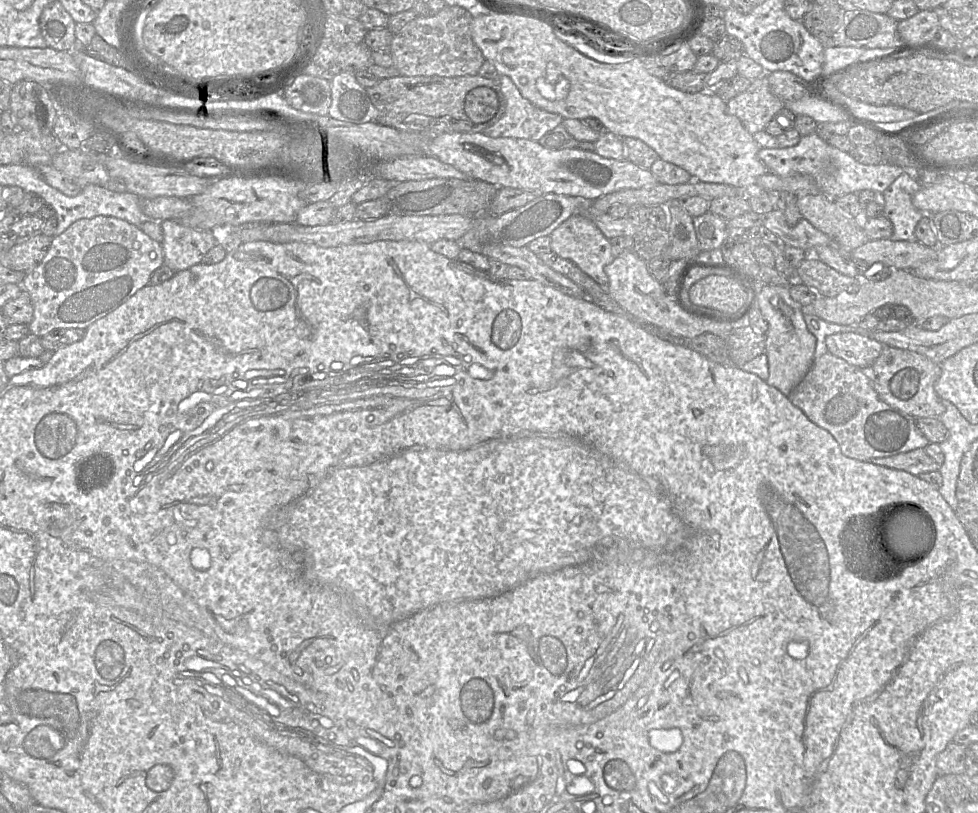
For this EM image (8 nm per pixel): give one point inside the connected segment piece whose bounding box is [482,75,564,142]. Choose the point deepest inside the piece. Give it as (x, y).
(522, 119)

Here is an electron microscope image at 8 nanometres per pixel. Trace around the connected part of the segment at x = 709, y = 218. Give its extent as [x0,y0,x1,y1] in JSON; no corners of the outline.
[693,210,730,251]

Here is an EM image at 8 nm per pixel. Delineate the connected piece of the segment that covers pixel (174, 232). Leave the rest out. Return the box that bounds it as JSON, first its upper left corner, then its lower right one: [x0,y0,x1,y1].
[159,219,217,273]

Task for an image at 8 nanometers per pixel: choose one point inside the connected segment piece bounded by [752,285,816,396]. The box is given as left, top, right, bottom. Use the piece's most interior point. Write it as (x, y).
(789, 346)

